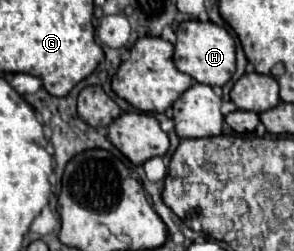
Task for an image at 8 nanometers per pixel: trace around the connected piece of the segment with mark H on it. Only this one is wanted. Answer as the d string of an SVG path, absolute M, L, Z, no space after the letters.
M185 20L177 26L175 34L177 34L177 42L175 42L173 62L179 72L185 72L193 80L207 86L223 86L225 82L231 80L235 72L235 40L225 28L213 22Z

